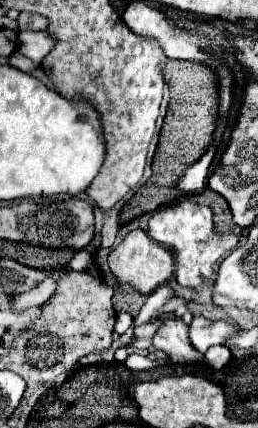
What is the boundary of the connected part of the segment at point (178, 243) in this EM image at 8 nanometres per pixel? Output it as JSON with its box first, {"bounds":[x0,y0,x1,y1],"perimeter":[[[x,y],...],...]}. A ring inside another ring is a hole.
{"bounds":[148,200,226,288],"perimeter":[[[190,200],[152,212],[150,224],[148,224],[148,236],[176,254],[178,268],[182,268],[182,286],[188,286],[188,288],[198,288],[200,284],[210,280],[214,276],[214,266],[226,254],[226,252],[220,252],[222,234],[216,232],[214,228],[212,210],[208,206],[202,206]]]}

